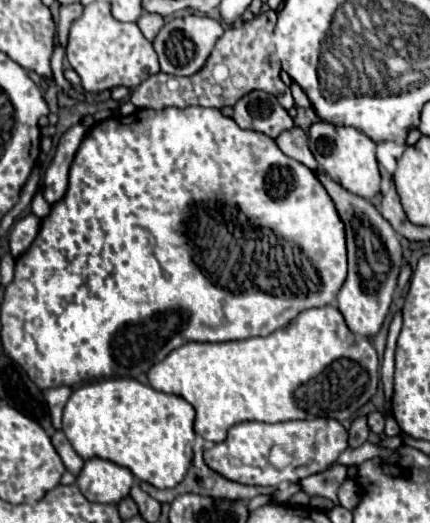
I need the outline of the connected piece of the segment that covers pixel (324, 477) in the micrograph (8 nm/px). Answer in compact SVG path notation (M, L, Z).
M331 464L329 468L325 468L323 472L311 474L307 478L301 478L297 484L301 486L301 490L309 496L323 496L329 498L334 506L338 506L337 490L339 486L347 480L347 466L343 464Z

